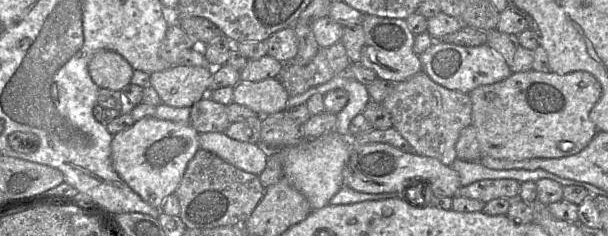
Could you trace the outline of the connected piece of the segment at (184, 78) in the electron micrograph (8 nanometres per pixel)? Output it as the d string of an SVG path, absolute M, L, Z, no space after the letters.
M172 66L150 74L150 84L162 103L173 107L191 108L208 95L213 67Z

